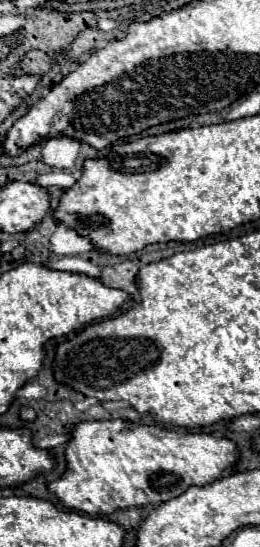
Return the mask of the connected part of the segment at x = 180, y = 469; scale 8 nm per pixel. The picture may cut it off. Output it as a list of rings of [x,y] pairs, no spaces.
[[[122,419],[114,421],[86,421],[78,423],[72,439],[66,447],[68,469],[64,477],[50,483],[50,491],[70,509],[88,513],[88,515],[108,515],[116,509],[146,505],[146,503],[164,503],[172,497],[178,497],[192,485],[208,485],[224,475],[238,461],[238,447],[226,437],[214,437],[210,433],[184,433],[174,429],[164,429],[158,425],[130,423]]]

